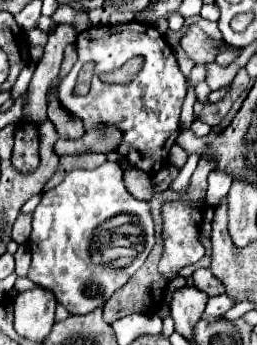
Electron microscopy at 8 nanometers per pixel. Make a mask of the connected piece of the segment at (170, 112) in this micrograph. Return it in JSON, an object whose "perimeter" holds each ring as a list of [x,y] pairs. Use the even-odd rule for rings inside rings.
{"perimeter":[[[125,23],[125,25],[99,25],[89,27],[87,31],[79,33],[77,41],[77,63],[69,71],[67,77],[63,77],[57,85],[57,99],[61,107],[83,121],[83,129],[89,131],[97,125],[105,127],[119,127],[121,131],[121,143],[119,143],[119,155],[125,165],[131,165],[139,171],[145,171],[147,175],[155,175],[155,169],[163,169],[169,165],[169,149],[176,143],[180,133],[180,116],[187,87],[185,79],[177,67],[177,59],[163,39],[163,35],[157,31],[155,25],[145,23]],[[141,57],[143,65],[139,73],[133,77],[131,83],[103,83],[99,81],[99,73],[113,71],[123,67],[129,59]],[[87,63],[95,63],[91,91],[85,97],[73,95],[73,85],[77,81],[79,69]]]}

